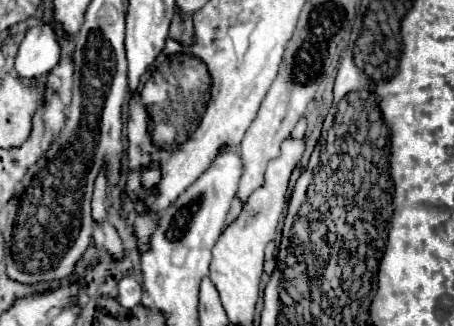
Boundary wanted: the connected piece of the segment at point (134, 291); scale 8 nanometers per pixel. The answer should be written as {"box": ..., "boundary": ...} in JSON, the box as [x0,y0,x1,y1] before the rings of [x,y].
{"box":[117,277,143,309],"boundary":[[[125,277],[125,279],[119,281],[119,295],[117,295],[117,299],[119,299],[119,303],[123,307],[131,309],[131,307],[139,305],[141,303],[141,295],[143,295],[141,285],[133,277]]]}

